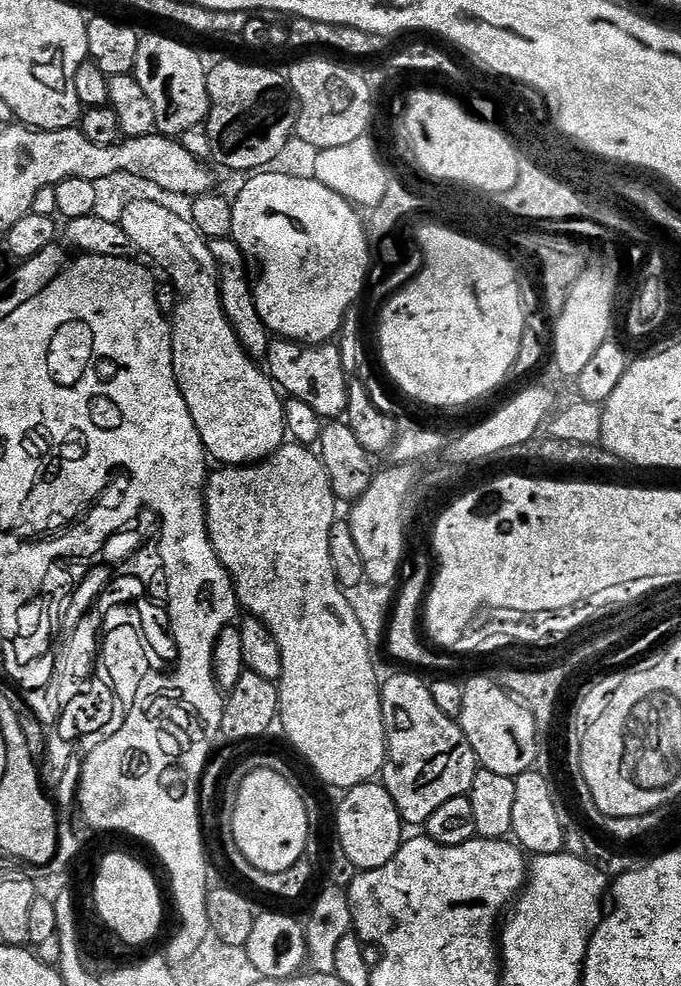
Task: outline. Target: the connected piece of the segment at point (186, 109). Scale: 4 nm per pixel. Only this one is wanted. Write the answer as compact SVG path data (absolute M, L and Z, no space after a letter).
M147 36L141 39L136 59L136 81L154 102L156 132L169 138L180 138L192 126L205 123L212 108L208 93L209 69L188 44L168 36Z

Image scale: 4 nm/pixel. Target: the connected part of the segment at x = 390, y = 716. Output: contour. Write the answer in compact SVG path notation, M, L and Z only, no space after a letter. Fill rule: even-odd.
M400 670L397 676L383 681L380 689L382 714L384 715L384 729L388 735L388 758L384 762L382 783L384 788L394 798L394 806L400 812L400 819L405 825L427 825L430 814L438 810L438 806L450 802L450 798L466 796L472 788L472 783L478 771L478 761L470 742L459 723L452 720L434 702L434 694L428 689L429 681L419 680L411 676L411 671Z

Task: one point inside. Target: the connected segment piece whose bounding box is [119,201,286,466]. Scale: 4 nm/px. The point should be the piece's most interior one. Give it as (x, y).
(239, 411)

